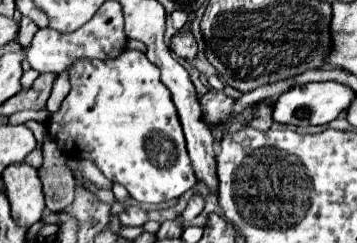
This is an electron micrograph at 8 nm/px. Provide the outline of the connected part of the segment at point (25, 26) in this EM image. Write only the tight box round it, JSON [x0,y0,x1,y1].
[17,18,39,46]

